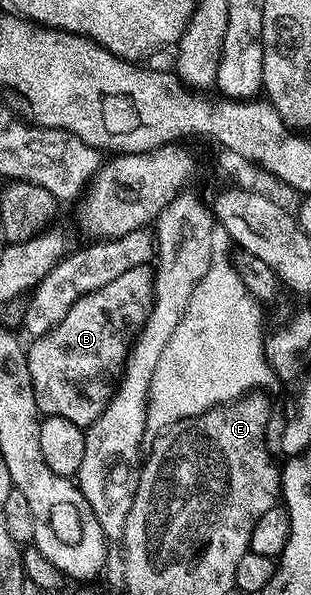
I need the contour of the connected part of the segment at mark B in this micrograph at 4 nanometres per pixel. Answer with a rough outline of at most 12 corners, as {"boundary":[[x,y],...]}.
{"boundary":[[155,270],[84,294],[26,349],[39,414],[91,425],[154,308]]}

